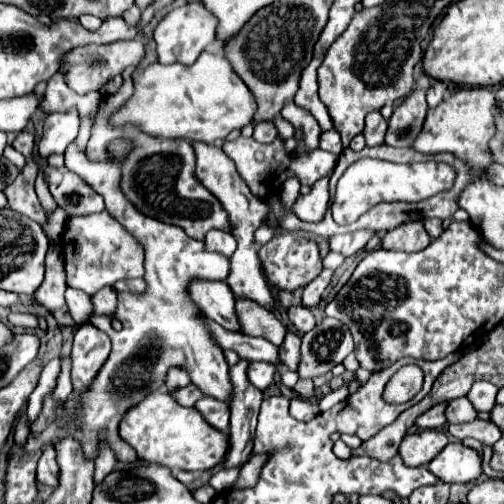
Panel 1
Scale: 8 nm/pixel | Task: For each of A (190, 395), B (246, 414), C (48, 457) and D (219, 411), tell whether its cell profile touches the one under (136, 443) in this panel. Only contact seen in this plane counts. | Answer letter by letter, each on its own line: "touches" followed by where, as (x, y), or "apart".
A: touches (178, 402)
B: touches (226, 450)
C: apart
D: touches (206, 421)

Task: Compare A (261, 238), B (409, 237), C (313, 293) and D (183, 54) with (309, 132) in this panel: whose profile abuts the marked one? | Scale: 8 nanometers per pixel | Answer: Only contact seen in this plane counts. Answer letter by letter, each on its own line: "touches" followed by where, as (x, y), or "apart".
A: apart
B: apart
C: apart
D: apart

